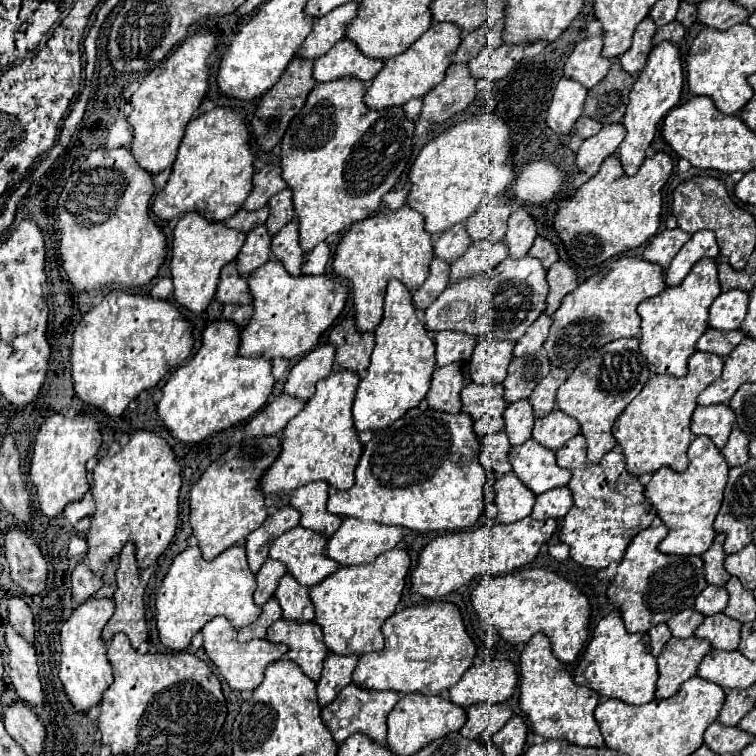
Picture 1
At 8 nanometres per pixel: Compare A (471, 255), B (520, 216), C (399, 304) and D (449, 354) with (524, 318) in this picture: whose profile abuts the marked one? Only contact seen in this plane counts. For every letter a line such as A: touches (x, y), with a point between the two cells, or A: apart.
A: touches (481, 272)
B: touches (518, 257)
C: touches (425, 325)
D: touches (457, 331)

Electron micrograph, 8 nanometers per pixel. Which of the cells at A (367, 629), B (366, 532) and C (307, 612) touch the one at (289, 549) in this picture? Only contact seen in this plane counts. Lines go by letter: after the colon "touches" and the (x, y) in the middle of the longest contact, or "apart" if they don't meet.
A: touches (326, 577)
B: touches (328, 555)
C: touches (297, 580)

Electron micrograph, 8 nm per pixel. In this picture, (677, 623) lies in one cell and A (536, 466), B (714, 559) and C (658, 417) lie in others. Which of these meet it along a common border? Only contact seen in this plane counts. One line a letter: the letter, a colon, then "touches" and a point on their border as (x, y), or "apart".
A: apart
B: apart
C: apart

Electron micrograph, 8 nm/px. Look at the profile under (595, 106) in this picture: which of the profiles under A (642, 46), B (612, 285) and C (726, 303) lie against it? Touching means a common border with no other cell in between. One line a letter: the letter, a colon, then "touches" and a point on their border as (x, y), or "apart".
A: touches (625, 69)
B: apart
C: apart

